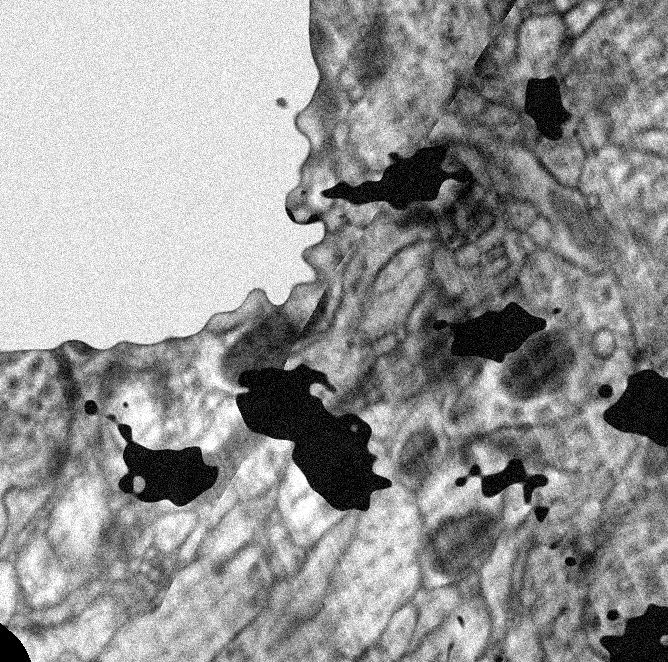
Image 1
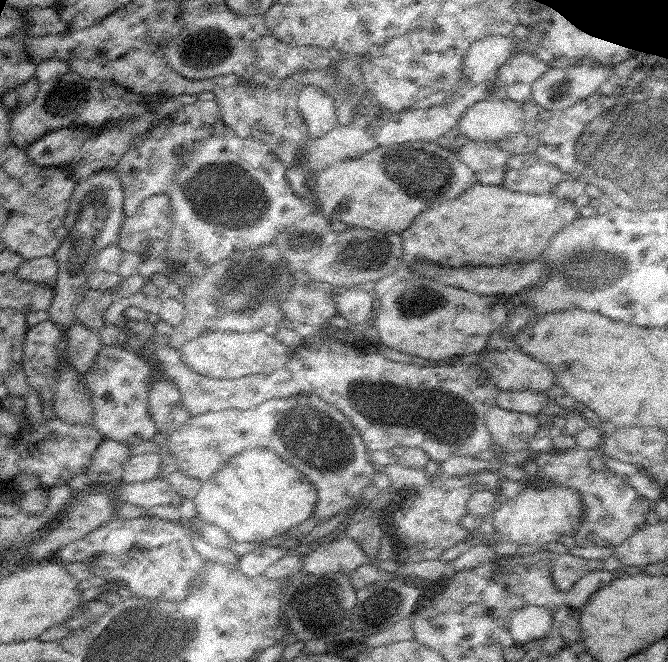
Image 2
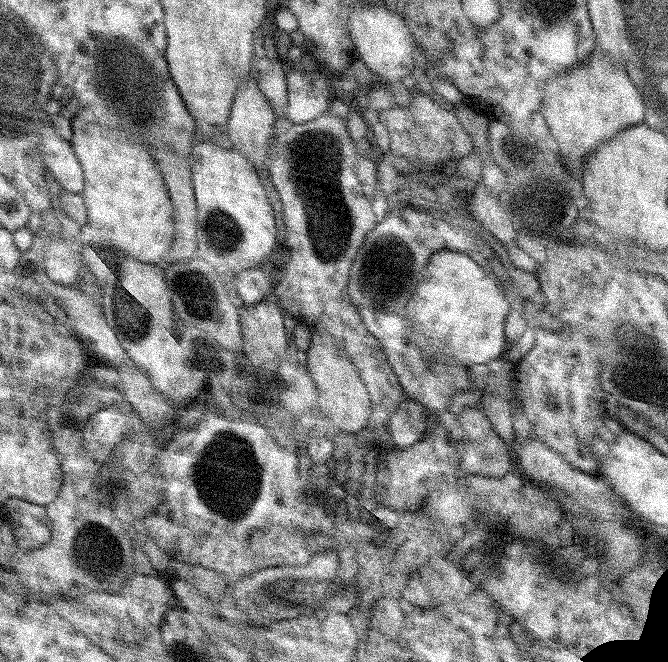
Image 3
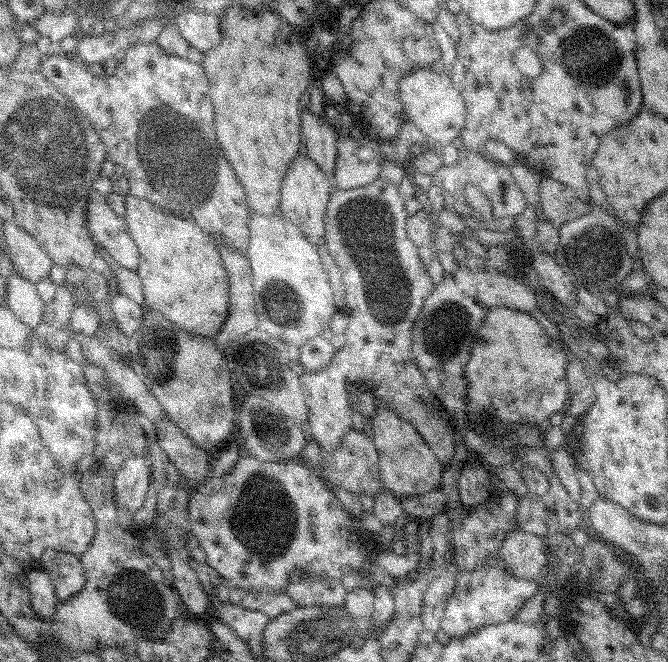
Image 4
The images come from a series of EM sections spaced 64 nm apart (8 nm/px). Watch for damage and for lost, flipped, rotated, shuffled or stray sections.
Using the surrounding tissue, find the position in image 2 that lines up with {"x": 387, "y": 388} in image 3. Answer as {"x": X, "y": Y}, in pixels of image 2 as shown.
{"x": 208, "y": 397}

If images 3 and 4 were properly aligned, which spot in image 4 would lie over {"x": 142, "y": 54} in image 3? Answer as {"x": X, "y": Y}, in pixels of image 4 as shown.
{"x": 191, "y": 127}

